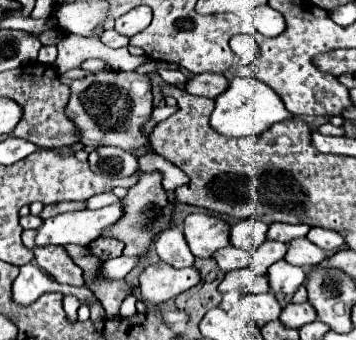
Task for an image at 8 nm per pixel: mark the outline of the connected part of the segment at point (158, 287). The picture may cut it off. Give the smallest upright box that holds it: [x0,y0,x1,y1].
[140,261,200,305]

